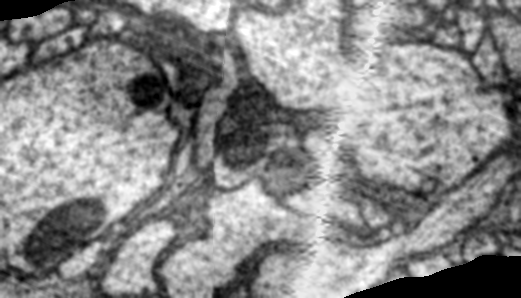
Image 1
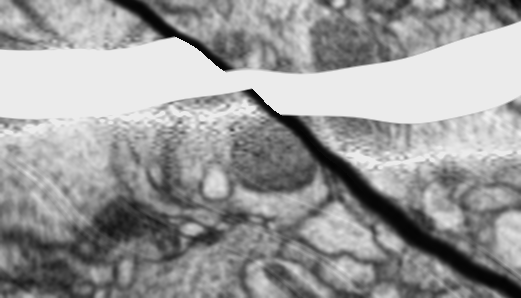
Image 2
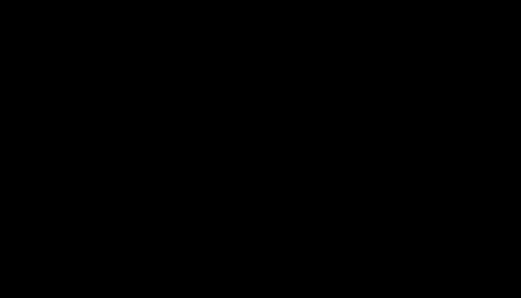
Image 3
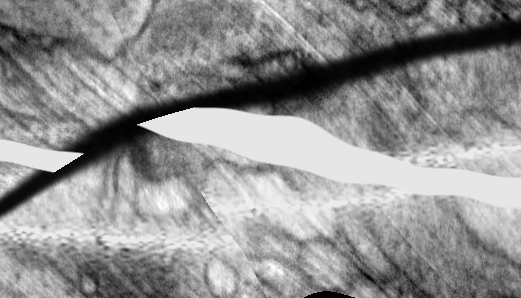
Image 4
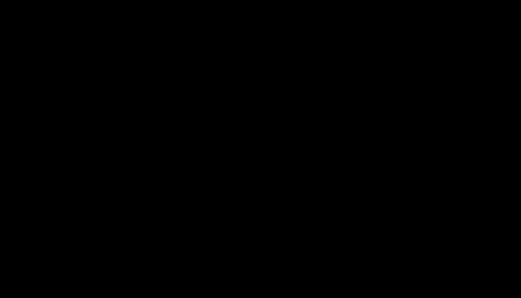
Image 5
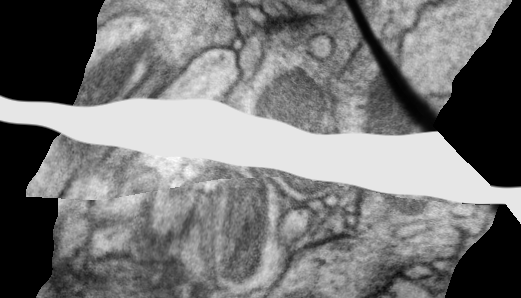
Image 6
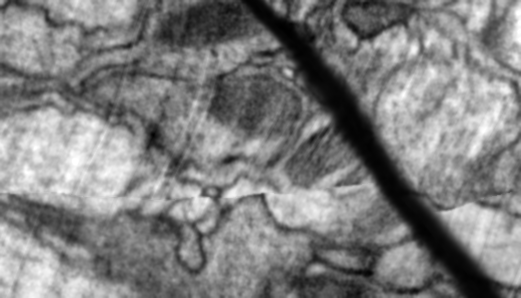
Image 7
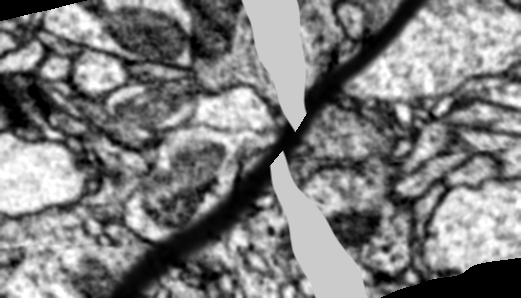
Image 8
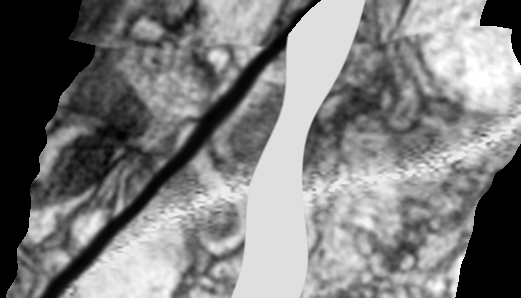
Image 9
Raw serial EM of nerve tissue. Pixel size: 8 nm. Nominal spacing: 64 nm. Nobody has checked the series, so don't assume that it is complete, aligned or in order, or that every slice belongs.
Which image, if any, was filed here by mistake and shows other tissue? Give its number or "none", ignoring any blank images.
1

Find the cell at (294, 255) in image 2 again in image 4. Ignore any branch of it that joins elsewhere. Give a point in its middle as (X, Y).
(268, 243)

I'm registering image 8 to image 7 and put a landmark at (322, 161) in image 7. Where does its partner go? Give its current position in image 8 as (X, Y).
(189, 164)

